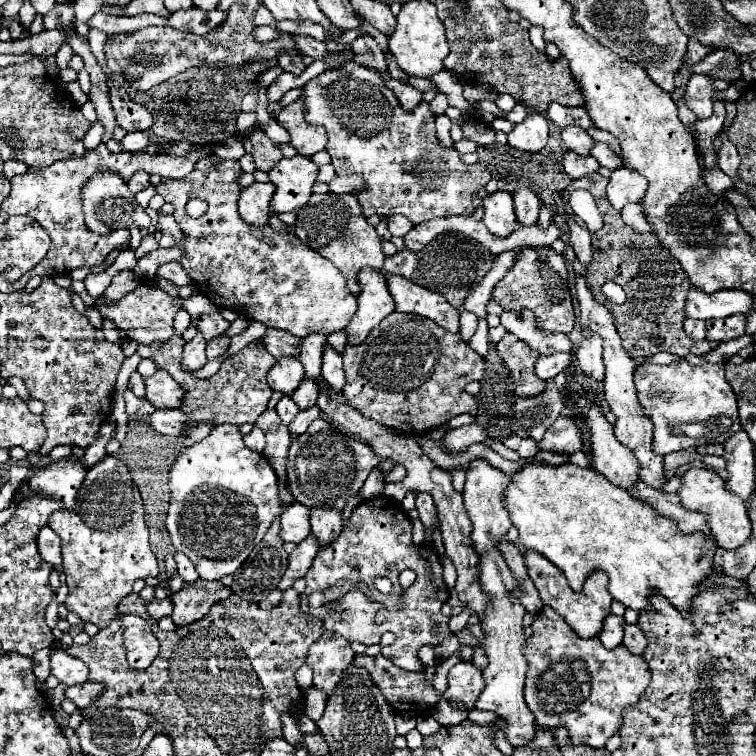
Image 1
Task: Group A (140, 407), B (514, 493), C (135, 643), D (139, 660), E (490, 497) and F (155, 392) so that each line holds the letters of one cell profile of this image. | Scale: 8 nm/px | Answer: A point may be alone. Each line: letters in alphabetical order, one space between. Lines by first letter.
A
B
C D
E
F

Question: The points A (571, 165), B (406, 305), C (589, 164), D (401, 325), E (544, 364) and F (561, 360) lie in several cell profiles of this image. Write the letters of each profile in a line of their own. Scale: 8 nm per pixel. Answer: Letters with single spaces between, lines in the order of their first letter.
A C
B
D
E F

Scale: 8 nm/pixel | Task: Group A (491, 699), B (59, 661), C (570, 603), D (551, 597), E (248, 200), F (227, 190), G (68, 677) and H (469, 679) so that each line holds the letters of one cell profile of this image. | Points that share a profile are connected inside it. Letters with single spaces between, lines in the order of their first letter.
A
B G
C D
E
F
H

